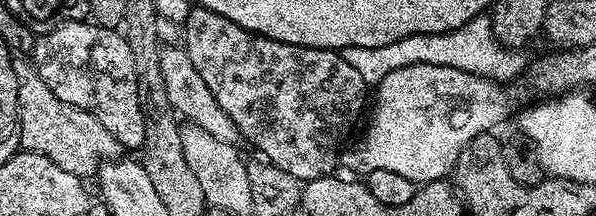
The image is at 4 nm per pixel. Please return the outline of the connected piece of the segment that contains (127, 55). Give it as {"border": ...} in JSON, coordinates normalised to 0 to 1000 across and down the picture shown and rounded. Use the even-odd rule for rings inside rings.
{"border":[[[146,88],[114,93],[62,162],[50,273],[70,380],[77,380],[104,472],[158,528],[210,690],[240,690],[243,486],[225,324],[225,255],[208,157]]]}

